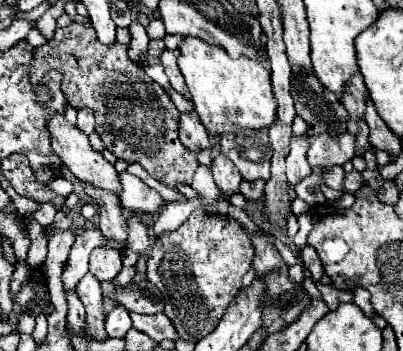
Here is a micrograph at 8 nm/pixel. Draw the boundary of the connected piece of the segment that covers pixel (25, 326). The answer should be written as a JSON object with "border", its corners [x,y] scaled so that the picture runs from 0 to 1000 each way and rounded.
{"border":[[[74,875],[65,892],[55,892],[55,903],[50,903],[50,915],[45,915],[45,926],[40,926],[40,937],[45,937],[45,949],[79,949],[84,943],[84,903],[74,897],[74,886],[79,886],[84,875]]]}

